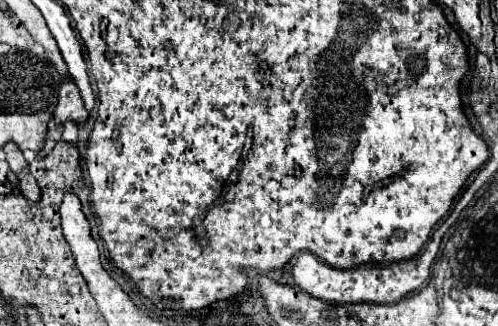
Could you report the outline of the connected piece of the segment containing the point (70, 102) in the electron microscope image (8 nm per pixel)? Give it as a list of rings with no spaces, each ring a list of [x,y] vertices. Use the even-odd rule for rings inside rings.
[[[62,77],[60,83],[60,95],[58,95],[58,105],[54,109],[54,123],[62,125],[64,121],[86,121],[88,111],[84,109],[84,103],[80,99],[80,91],[76,83],[70,77]]]

